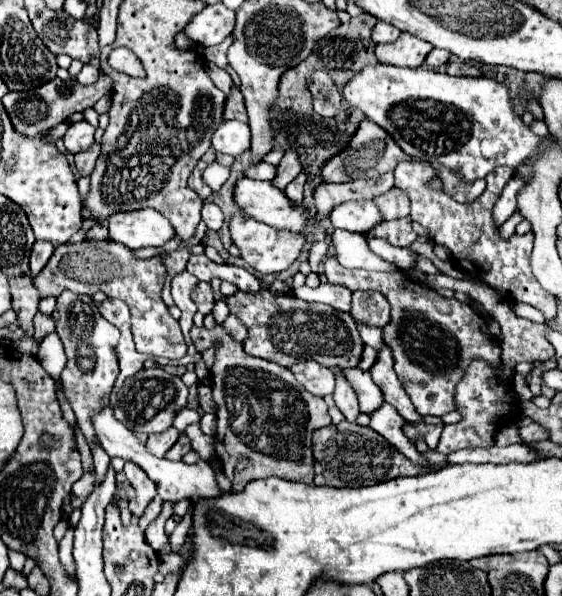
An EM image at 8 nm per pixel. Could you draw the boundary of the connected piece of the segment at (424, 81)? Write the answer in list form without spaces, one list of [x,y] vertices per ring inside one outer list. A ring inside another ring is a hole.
[[[377,62],[345,84],[343,98],[387,130],[409,158],[441,164],[465,184],[485,178],[497,166],[519,168],[539,154],[543,142],[515,114],[509,88],[485,76],[449,76],[421,66],[399,68]]]

